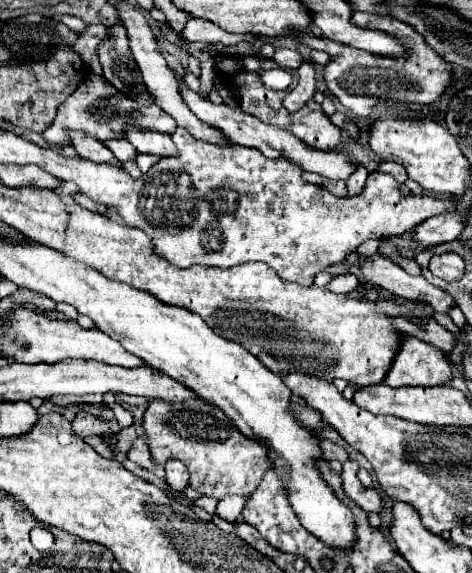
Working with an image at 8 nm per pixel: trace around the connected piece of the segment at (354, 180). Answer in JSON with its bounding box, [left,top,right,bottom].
[347,166,369,196]

